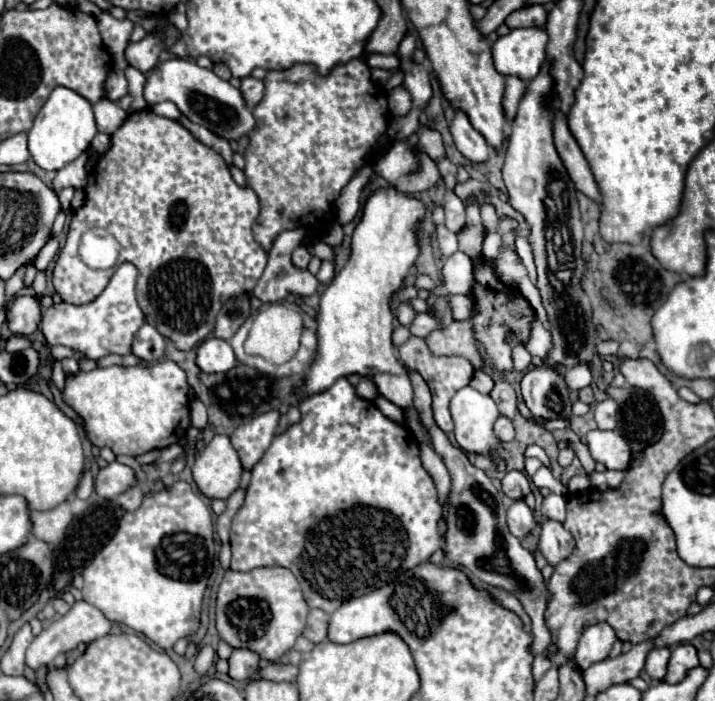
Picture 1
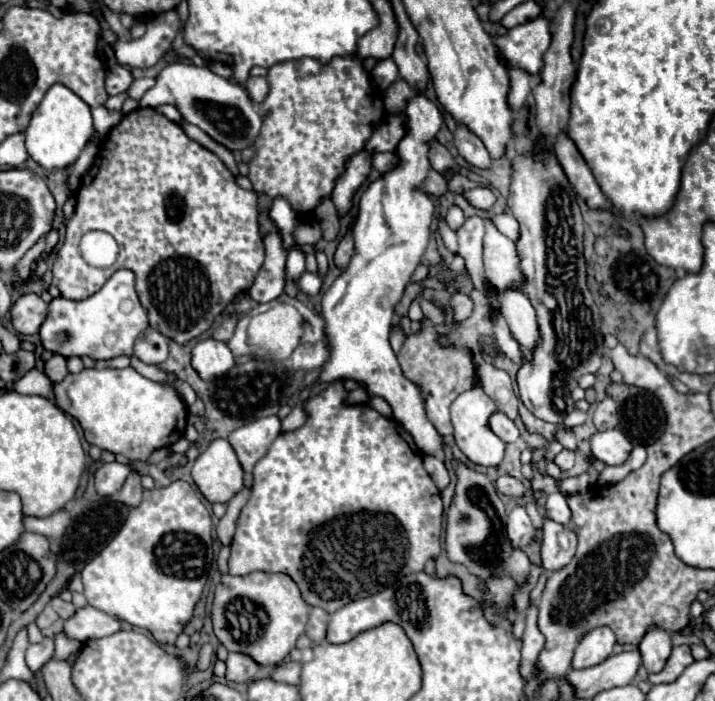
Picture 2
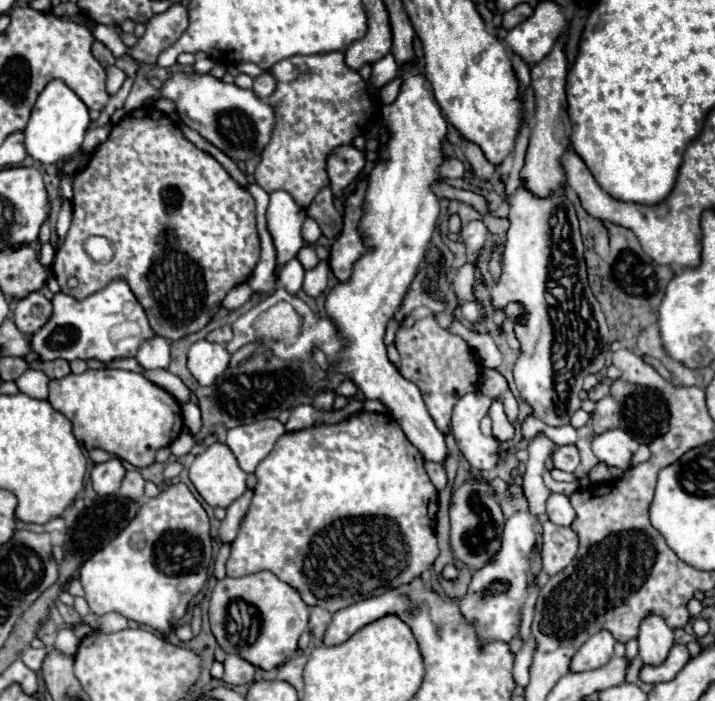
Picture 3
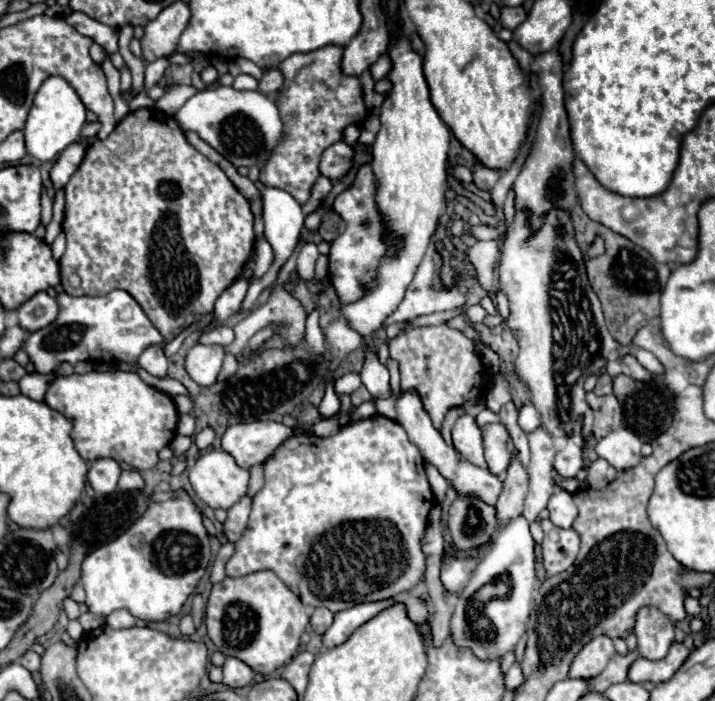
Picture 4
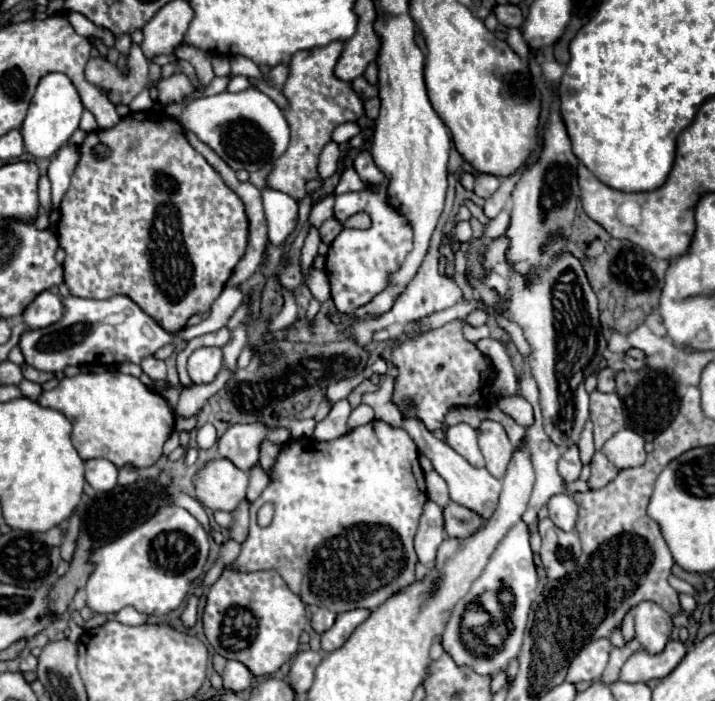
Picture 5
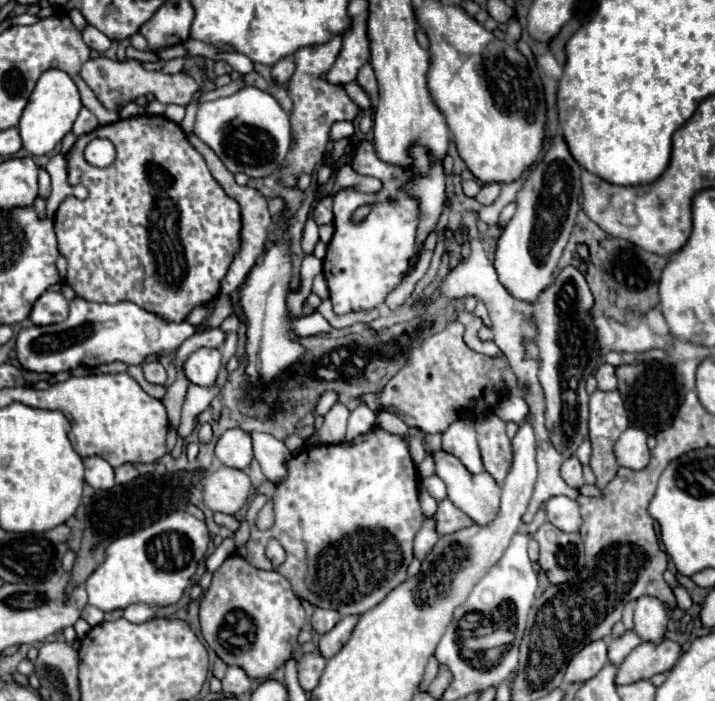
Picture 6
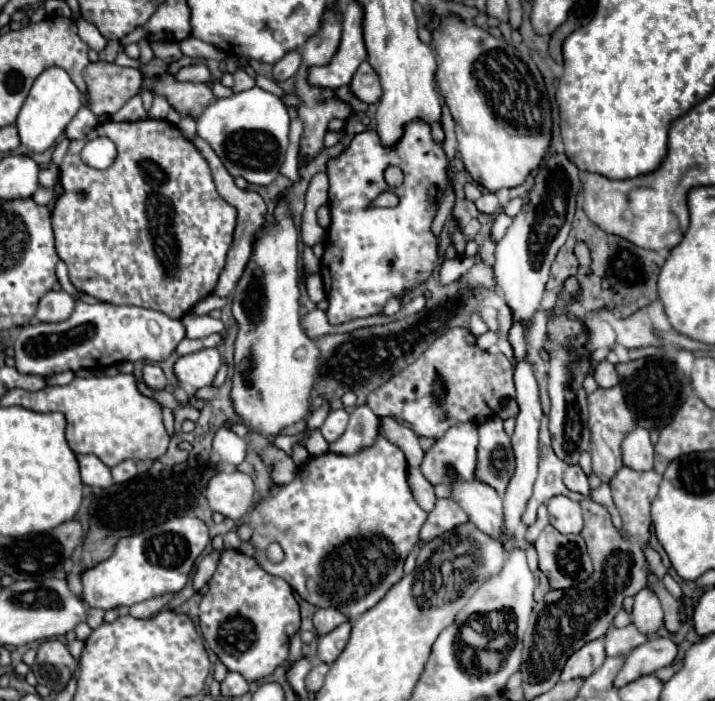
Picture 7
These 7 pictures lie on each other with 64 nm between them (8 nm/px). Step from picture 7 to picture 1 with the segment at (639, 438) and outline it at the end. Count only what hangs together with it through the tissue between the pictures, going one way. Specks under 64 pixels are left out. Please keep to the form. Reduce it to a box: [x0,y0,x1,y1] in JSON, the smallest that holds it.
[586,430,632,470]

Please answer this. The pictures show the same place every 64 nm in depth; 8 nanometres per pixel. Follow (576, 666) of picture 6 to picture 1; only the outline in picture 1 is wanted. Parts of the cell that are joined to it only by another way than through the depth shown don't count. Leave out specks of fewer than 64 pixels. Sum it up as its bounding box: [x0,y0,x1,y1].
[574,622,616,670]

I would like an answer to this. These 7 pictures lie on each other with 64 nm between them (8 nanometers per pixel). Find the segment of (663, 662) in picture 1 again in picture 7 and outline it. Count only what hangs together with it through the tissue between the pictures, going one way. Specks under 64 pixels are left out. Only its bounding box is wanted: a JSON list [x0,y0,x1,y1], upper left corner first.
[632,590,664,636]

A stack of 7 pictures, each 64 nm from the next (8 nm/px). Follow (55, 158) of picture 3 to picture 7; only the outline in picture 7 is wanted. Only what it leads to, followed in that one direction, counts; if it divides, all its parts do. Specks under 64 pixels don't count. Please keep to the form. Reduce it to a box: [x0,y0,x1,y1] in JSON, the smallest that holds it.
[16,68,82,152]

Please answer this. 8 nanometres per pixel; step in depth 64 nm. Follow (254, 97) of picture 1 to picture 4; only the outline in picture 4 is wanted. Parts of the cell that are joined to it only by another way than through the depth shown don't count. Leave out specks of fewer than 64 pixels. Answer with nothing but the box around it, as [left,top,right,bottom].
[258,70,282,96]

